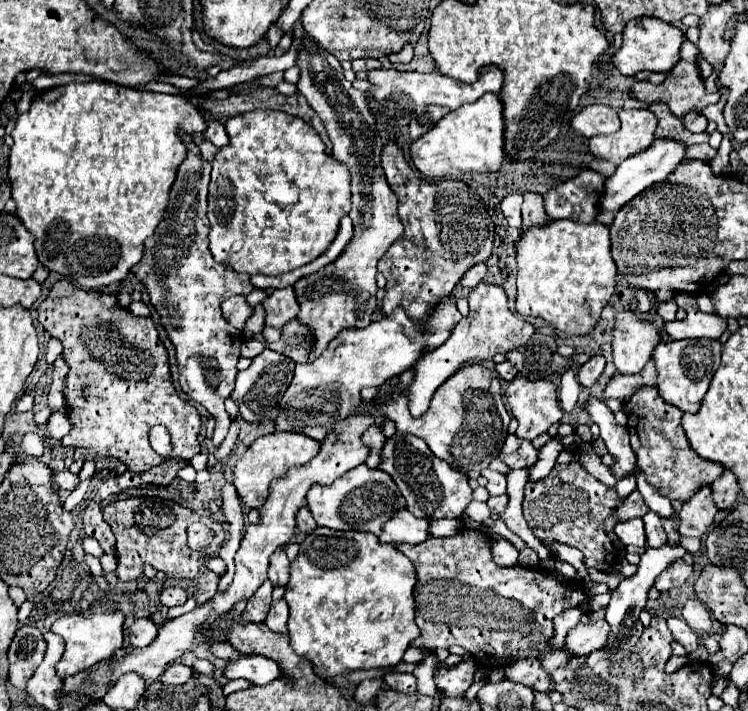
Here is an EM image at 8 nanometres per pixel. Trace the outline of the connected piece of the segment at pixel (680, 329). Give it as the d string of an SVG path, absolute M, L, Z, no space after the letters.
M696 307L688 309L684 321L672 321L664 325L672 339L720 339L726 331L726 319L712 313L700 313Z

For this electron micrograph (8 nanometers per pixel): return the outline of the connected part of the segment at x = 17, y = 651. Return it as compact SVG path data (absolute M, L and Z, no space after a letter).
M20 627L8 651L8 663L10 663L8 681L16 689L24 689L28 679L40 665L42 657L44 657L42 631L38 631L36 627Z

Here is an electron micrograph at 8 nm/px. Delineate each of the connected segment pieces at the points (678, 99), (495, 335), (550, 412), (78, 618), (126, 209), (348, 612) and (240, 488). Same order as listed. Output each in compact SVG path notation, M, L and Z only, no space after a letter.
M684 39L684 41L682 41L680 55L680 63L672 69L672 75L668 75L662 85L652 85L652 83L648 83L648 81L636 81L636 83L632 83L632 87L630 87L630 97L632 97L632 99L638 99L638 101L642 101L642 103L648 103L648 105L654 103L654 101L656 101L656 103L666 103L666 105L670 107L670 111L672 111L676 117L680 117L680 119L682 119L686 113L690 113L690 111L700 113L706 105L716 103L720 95L718 95L718 93L706 95L706 87L704 87L700 75L696 75L696 63L692 63L692 59L698 55L698 47L696 47L692 41Z
M492 283L476 285L468 295L468 303L470 303L468 317L464 317L454 327L450 339L444 345L440 345L434 353L424 355L424 359L420 359L420 363L416 363L414 381L404 391L400 391L402 395L408 397L408 409L410 409L412 417L420 417L426 413L434 391L446 379L450 379L462 365L492 359L496 353L508 353L508 351L524 345L534 333L534 327L530 323L518 319L508 309L508 297L500 285L492 285Z
M514 377L510 381L510 387L506 389L506 401L510 405L512 415L518 419L516 435L520 435L520 439L526 439L526 441L532 441L540 433L546 433L550 425L562 419L562 409L558 403L558 387L546 379L530 381L524 377Z
M94 613L94 615L64 615L56 619L50 627L52 633L64 637L66 641L66 651L62 659L56 665L56 675L60 679L68 675L76 675L88 667L92 667L98 661L108 659L116 649L122 647L122 625L124 625L124 615L122 613Z
M90 81L56 87L34 99L12 131L14 145L10 149L8 177L10 193L16 201L16 217L34 235L40 265L88 291L122 281L130 267L142 259L142 243L158 227L176 179L176 167L184 161L186 147L178 137L178 129L188 133L206 129L200 111L182 95L146 93Z
M316 527L300 543L300 553L290 563L290 581L284 593L290 607L290 647L298 655L310 659L314 673L322 679L332 679L358 669L398 665L404 651L420 635L420 629L414 623L414 585L416 575L412 563L408 563L394 545L382 545L372 533Z
M274 431L266 437L256 439L234 465L234 487L240 495L240 501L248 509L260 509L268 497L268 483L280 475L284 475L292 465L308 463L320 449L320 443L304 437L300 433L280 433Z

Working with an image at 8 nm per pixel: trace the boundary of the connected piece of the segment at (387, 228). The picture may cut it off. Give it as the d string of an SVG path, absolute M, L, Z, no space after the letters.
M308 35L302 39L302 51L298 51L296 65L300 67L300 79L296 83L298 91L322 119L332 141L332 157L344 163L352 175L352 211L348 215L354 223L354 237L348 251L318 273L294 283L296 301L300 305L296 319L314 333L314 345L308 355L308 363L312 363L342 329L362 329L372 323L378 291L374 281L376 263L404 233L404 227L398 219L396 195L390 191L380 167L384 145L376 129L376 119L372 111L368 111L368 103L364 103L364 91L352 89L350 81L344 79L340 61Z

